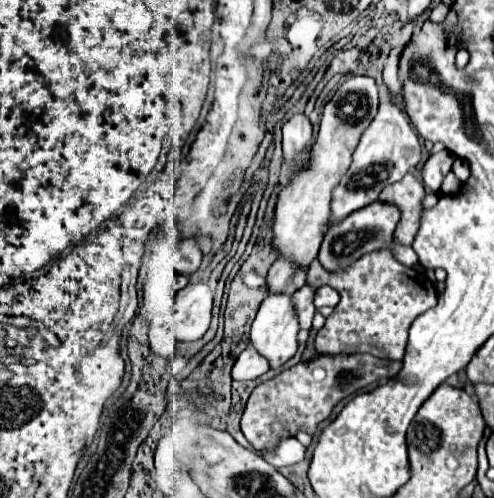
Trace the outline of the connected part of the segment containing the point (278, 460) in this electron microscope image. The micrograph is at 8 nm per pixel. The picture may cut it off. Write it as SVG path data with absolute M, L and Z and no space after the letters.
M294 437L277 443L273 451L261 451L261 457L267 459L273 467L289 467L304 459L306 448Z

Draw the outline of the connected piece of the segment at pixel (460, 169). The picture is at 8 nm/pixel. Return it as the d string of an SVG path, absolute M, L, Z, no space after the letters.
M455 159L451 171L455 173L455 177L457 177L461 183L465 183L465 181L469 179L469 165L467 165L465 161L461 161L461 159Z

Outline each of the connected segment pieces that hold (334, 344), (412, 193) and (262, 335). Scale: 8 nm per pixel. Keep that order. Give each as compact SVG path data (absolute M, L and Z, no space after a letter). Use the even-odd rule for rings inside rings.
M389 247L379 249L375 253L363 255L359 261L355 261L351 267L339 273L329 273L321 267L321 263L315 259L309 267L309 285L331 285L335 291L339 291L341 301L333 311L333 317L329 317L319 329L315 339L315 349L323 355L335 355L335 353L373 353L375 357L387 357L387 359L403 359L405 345L407 345L407 331L413 323L413 319L427 309L437 305L437 291L435 285L427 279L425 273L409 269L401 265Z
M407 173L401 181L385 187L379 193L379 201L393 203L401 211L401 221L395 229L395 243L399 245L411 245L413 237L419 229L419 219L423 213L423 199L425 199L425 187L423 183Z
M271 293L259 307L257 317L251 325L251 343L253 347L269 359L271 369L281 367L287 359L291 359L297 353L297 335L299 335L301 327L297 321L297 311L293 305L293 295L289 293Z

